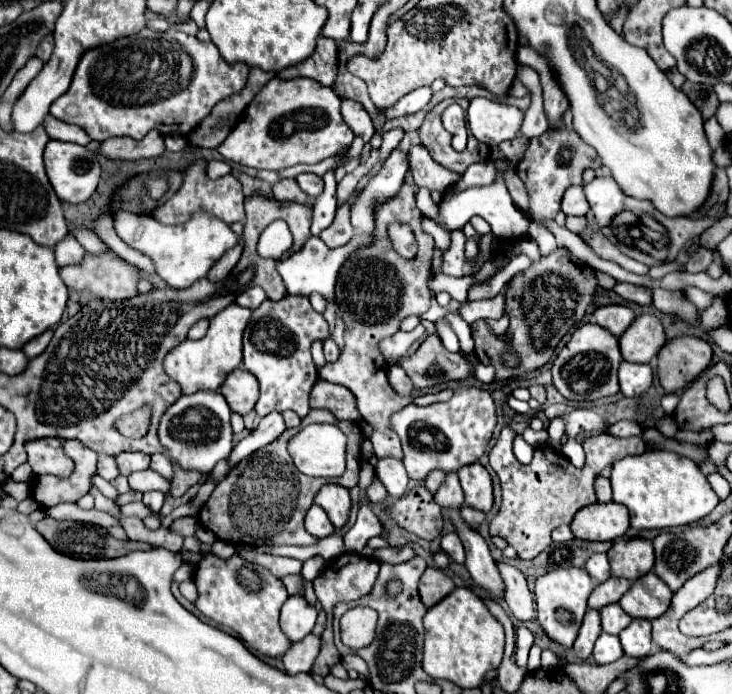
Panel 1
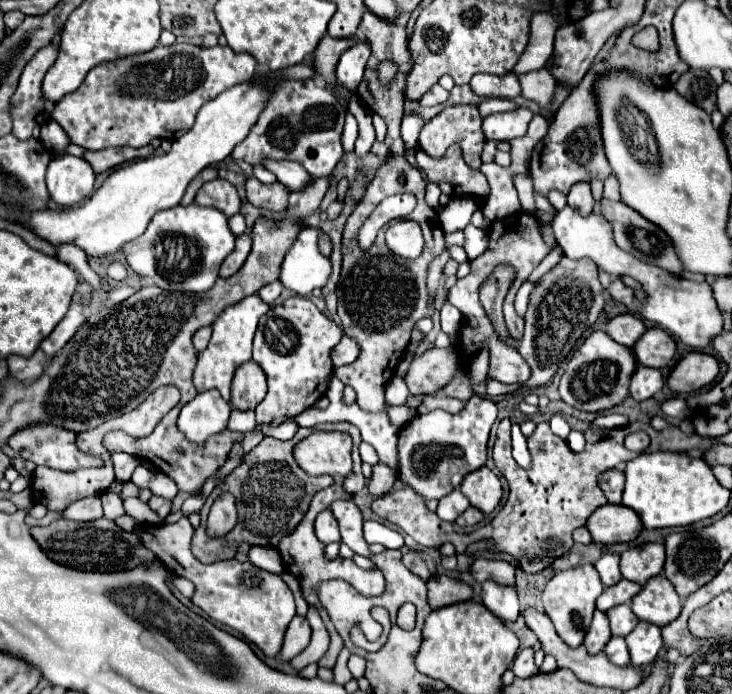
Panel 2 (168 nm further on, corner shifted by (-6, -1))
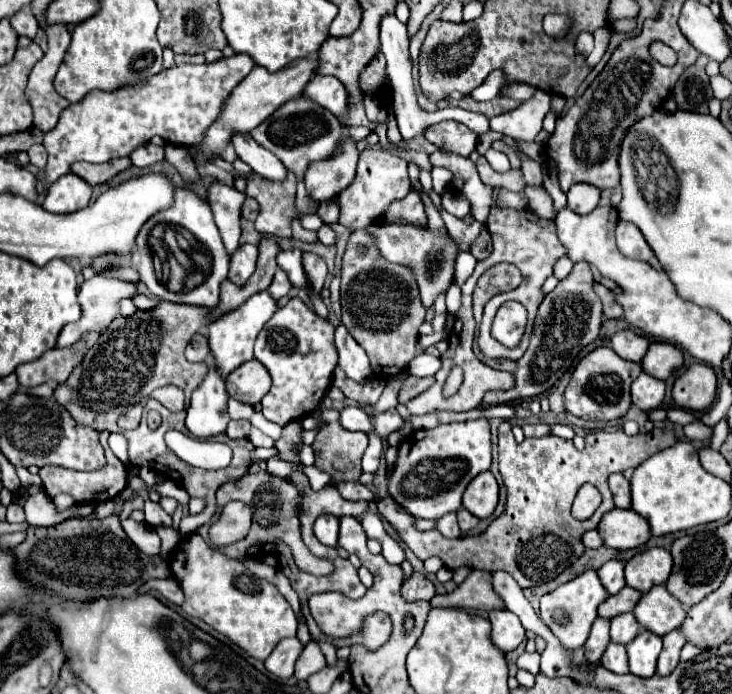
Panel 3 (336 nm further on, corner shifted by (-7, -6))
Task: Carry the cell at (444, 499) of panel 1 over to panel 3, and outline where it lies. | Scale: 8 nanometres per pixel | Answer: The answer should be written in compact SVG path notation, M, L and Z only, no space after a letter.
M448 513L448 517L440 519L440 521L436 523L436 529L438 529L444 537L450 537L450 539L462 535L462 533L460 533L460 527L458 527L458 521L456 521L456 513Z

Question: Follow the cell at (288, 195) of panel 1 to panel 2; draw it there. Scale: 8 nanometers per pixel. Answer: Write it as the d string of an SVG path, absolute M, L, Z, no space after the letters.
M247 178L247 200L253 206L269 208L273 212L283 212L287 206L289 190L281 182L261 184L257 178Z

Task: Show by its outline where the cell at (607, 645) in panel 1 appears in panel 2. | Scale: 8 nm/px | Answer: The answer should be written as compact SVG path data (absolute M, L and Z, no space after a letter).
M611 638L611 640L607 642L605 654L607 654L607 658L609 658L615 666L627 666L627 664L629 664L629 650L627 650L625 640Z

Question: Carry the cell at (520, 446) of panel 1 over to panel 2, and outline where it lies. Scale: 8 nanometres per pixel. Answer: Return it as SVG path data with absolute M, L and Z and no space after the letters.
M513 424L513 458L521 468L531 468L531 454L527 448L527 438L519 430L519 424Z

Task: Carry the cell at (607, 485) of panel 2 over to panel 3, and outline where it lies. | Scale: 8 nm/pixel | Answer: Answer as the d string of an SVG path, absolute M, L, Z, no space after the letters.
M612 475L610 477L610 489L614 495L614 503L620 509L630 509L630 483L624 475Z

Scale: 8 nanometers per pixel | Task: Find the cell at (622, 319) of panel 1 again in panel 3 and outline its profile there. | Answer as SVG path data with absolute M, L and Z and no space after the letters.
M618 331L614 337L612 337L612 349L626 361L632 361L632 363L640 363L642 357L646 355L648 347L650 347L650 339L648 337L642 337L642 335L636 335L634 331Z

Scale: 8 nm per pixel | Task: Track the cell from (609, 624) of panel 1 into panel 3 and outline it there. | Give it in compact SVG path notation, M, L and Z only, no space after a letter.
M622 613L620 617L610 619L610 625L612 625L610 637L614 643L628 645L640 633L640 625L632 613Z

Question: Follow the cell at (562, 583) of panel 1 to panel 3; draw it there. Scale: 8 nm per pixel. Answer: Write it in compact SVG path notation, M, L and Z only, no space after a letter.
M584 571L576 579L560 585L558 589L554 589L552 593L548 593L540 599L540 617L566 649L580 649L584 645L584 641L588 639L594 619L598 617L598 613L596 613L598 605L606 599L608 599L608 593L602 587L596 571Z

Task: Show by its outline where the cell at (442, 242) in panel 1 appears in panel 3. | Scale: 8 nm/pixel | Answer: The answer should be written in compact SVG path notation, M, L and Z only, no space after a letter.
M468 251L458 253L458 261L456 261L456 283L458 285L464 285L466 283L466 279L474 271L474 265L476 265L476 259Z

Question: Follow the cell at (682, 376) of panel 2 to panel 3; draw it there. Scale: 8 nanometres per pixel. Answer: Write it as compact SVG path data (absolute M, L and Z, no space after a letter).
M694 363L682 377L676 379L672 397L682 409L706 411L716 399L714 369L708 369L708 365Z

